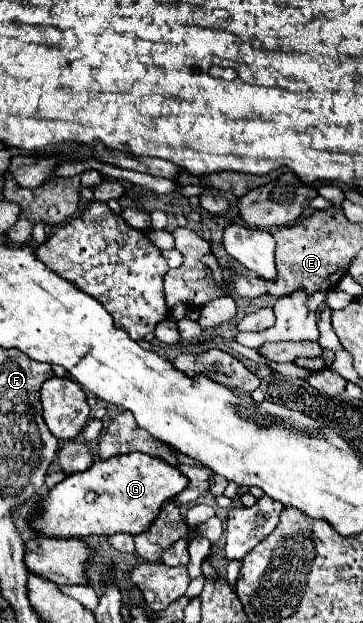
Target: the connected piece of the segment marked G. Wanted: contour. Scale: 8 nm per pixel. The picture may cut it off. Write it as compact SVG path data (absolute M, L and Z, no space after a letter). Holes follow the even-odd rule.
M128 453L110 459L96 459L92 467L82 473L68 475L42 499L40 511L32 525L36 531L52 537L144 533L162 511L162 505L184 491L186 485L188 477L160 457L146 453ZM86 489L90 489L89 496L84 496ZM99 495L100 501L96 503Z

